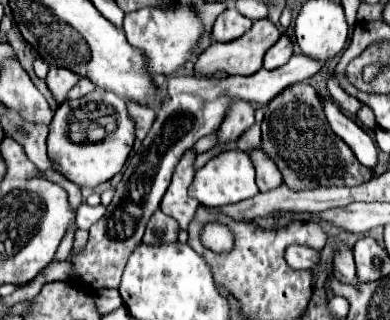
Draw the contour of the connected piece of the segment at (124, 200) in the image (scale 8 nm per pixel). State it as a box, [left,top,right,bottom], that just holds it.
[66,55,324,291]

